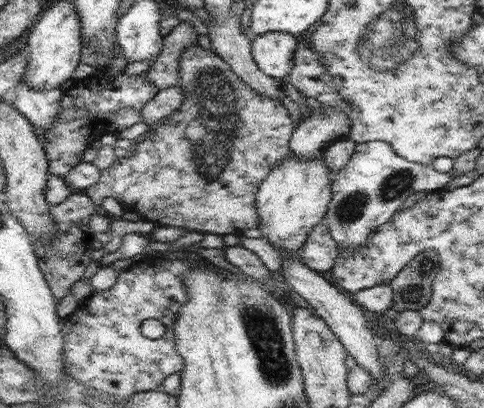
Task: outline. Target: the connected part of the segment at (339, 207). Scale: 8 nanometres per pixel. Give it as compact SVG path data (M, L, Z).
M388 142L356 143L349 162L331 177L332 199L323 222L338 244L340 252L351 249L356 251L360 244L365 244L375 228L387 223L398 212L411 194L421 191L436 192L454 177L454 173L439 172L432 165L405 160Z

